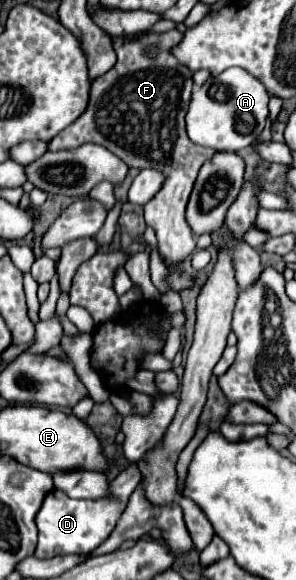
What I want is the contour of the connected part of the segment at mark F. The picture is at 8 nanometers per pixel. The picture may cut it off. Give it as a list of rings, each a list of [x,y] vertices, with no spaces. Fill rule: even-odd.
[[[177,29],[162,34],[147,34],[127,42],[115,38],[117,64],[91,84],[89,106],[71,128],[49,142],[49,150],[67,150],[81,144],[99,144],[119,156],[129,168],[153,168],[165,174],[163,190],[145,204],[145,222],[155,230],[159,252],[167,262],[179,264],[195,250],[193,232],[185,220],[185,206],[201,164],[213,156],[211,148],[197,146],[185,132],[185,114],[191,100],[191,70],[179,66],[171,48],[183,40]],[[147,46],[157,48],[157,56],[147,56]]]

